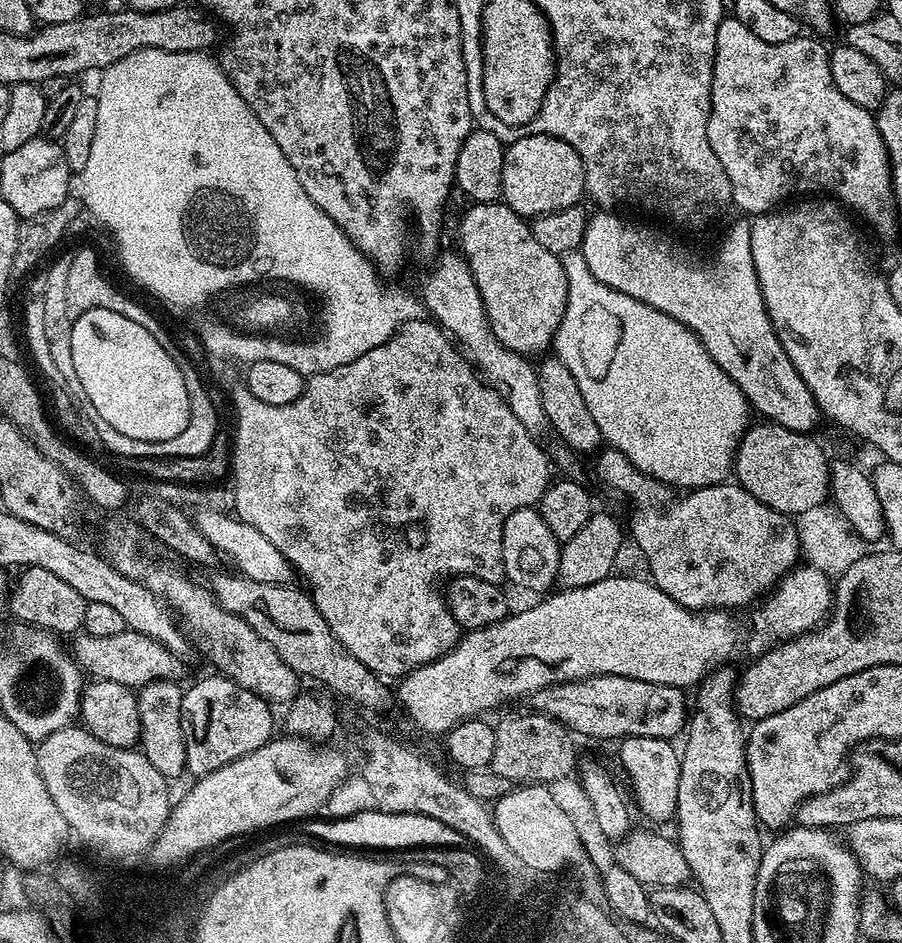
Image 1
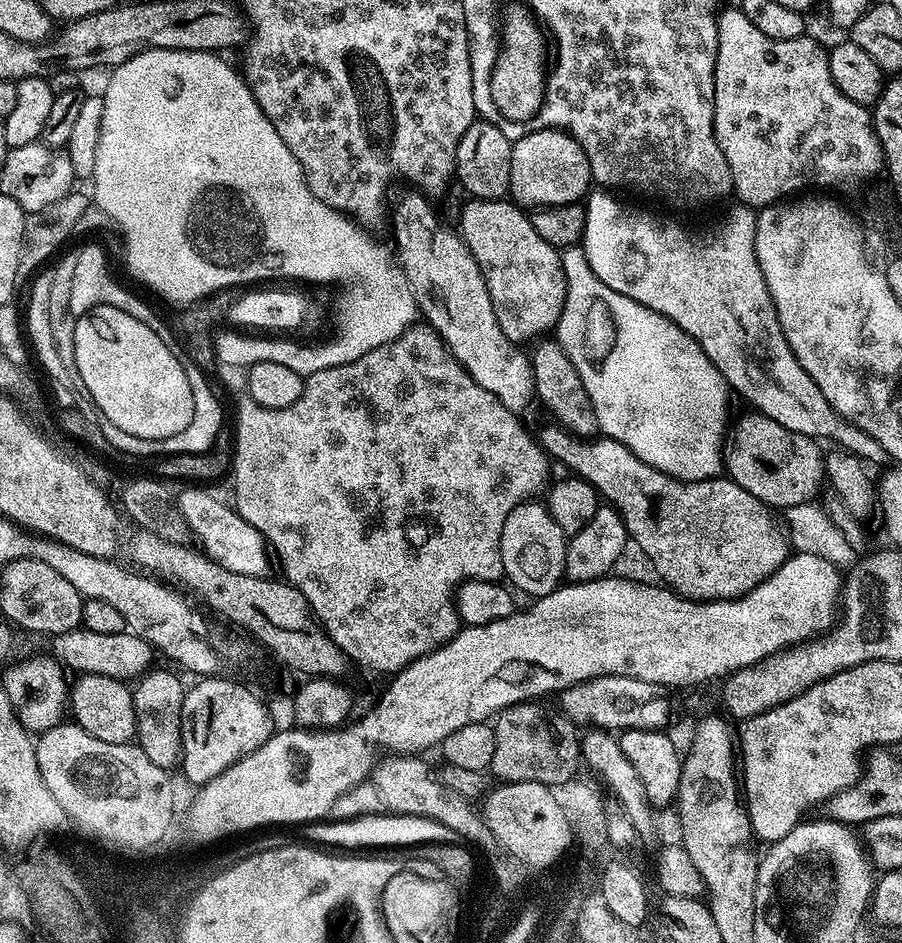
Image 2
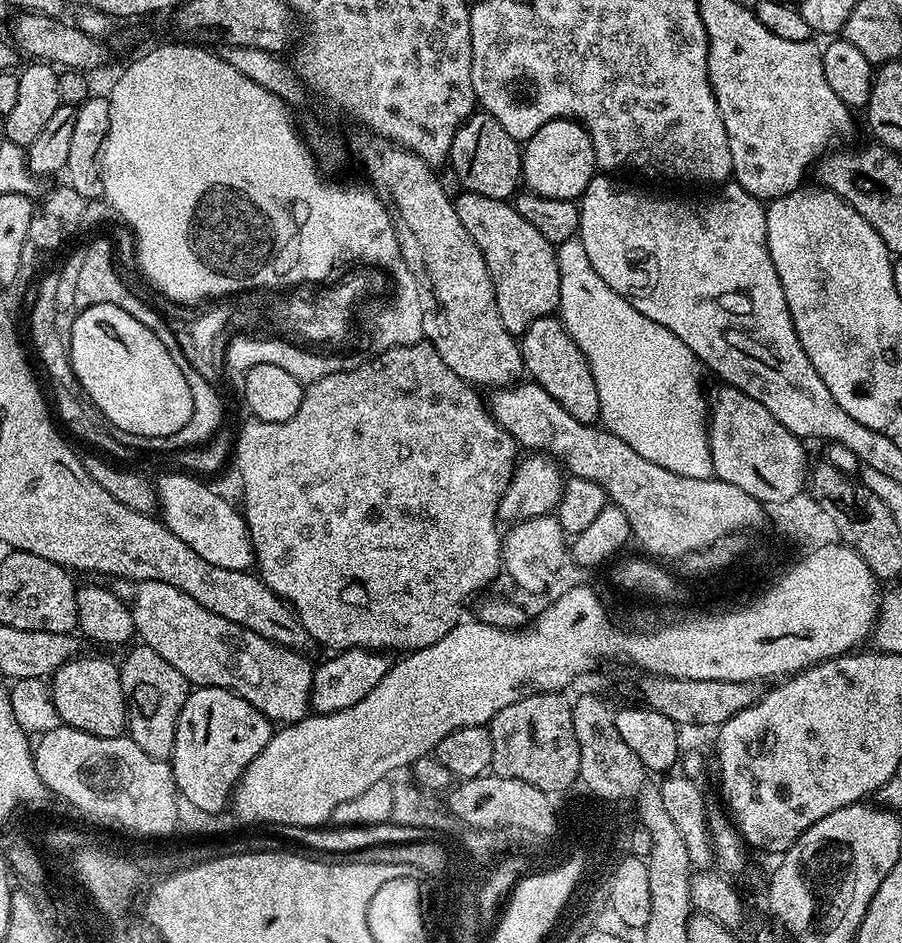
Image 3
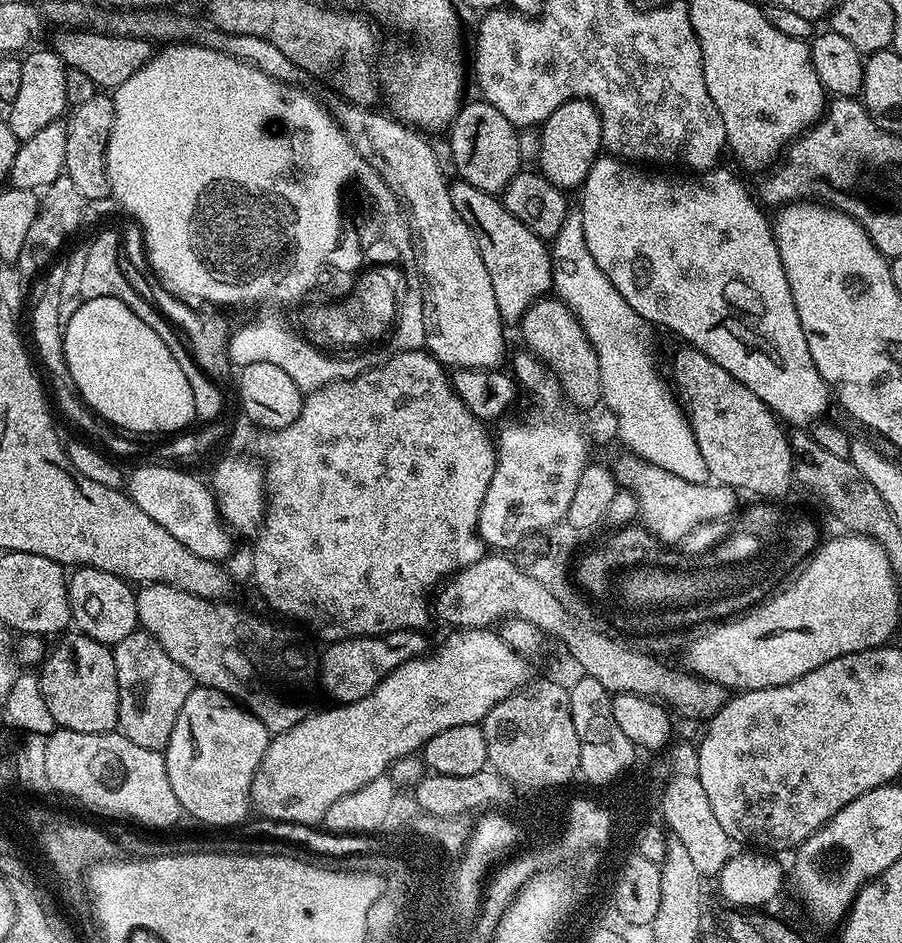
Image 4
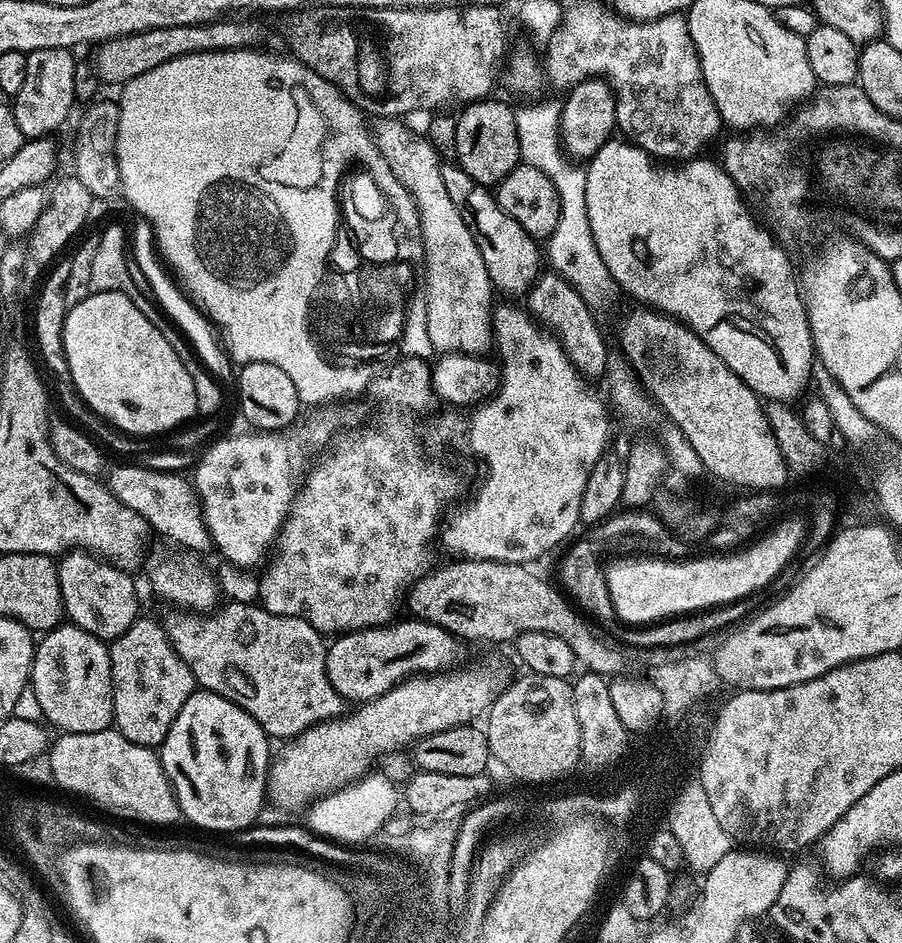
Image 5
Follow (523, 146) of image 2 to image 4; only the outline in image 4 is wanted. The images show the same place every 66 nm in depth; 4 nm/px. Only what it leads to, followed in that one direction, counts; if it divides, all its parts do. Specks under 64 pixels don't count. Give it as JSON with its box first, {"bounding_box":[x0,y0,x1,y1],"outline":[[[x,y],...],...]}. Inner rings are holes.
{"bounding_box":[538,100,602,189],"outline":[[[567,100],[549,114],[538,132],[538,165],[542,175],[554,186],[579,189],[590,166],[602,152],[602,126],[596,108],[588,100]]]}

